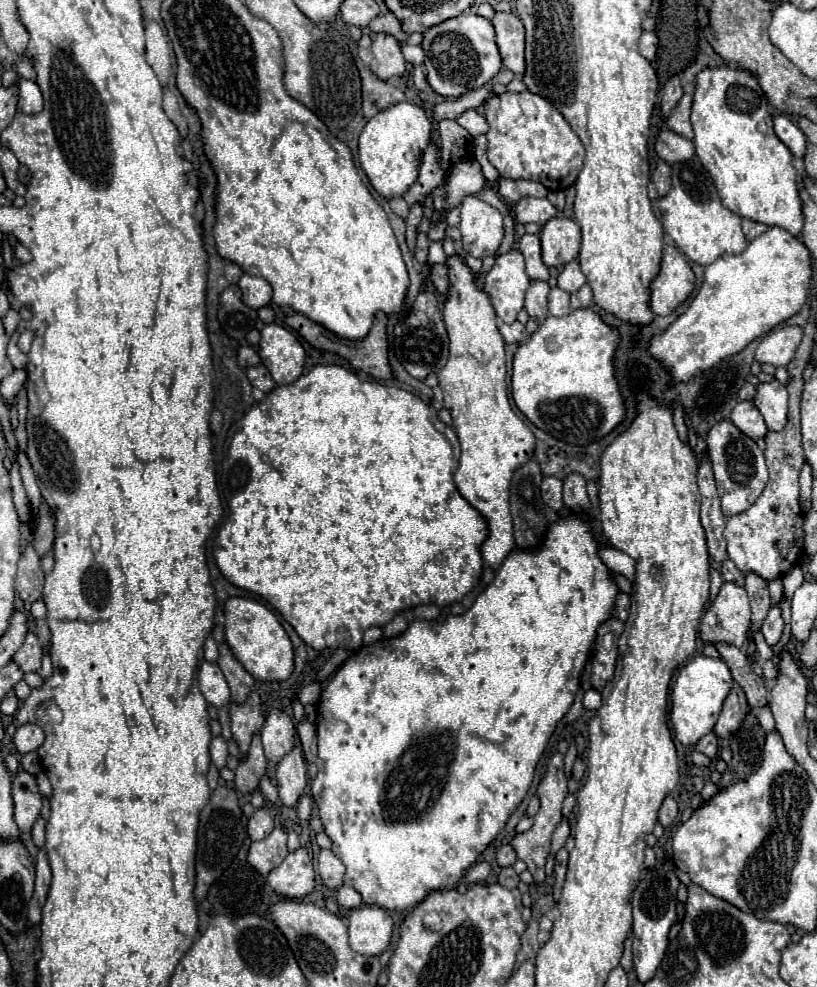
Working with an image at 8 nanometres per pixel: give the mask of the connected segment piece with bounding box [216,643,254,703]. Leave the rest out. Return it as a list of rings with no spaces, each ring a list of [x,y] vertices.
[[[220,643],[218,651],[220,651],[220,657],[216,663],[220,665],[220,669],[222,669],[228,685],[230,685],[232,701],[236,701],[236,703],[246,701],[246,695],[254,687],[254,677],[240,665],[240,661],[232,655],[232,651],[226,643]]]

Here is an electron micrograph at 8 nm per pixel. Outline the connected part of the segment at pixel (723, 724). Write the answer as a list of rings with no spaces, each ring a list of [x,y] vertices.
[[[734,685],[730,695],[728,695],[728,699],[724,701],[720,719],[718,719],[716,727],[714,727],[714,733],[718,737],[730,737],[730,733],[734,733],[742,725],[744,713],[748,713],[746,695],[738,685]]]

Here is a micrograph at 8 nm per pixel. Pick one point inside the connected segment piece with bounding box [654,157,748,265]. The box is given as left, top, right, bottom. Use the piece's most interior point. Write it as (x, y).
(692, 215)

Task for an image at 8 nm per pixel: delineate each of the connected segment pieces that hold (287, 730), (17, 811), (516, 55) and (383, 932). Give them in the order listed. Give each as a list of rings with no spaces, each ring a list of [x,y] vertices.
[[[272,709],[260,731],[266,759],[278,763],[294,747],[296,727],[282,709]]]
[[[18,771],[12,781],[12,799],[16,825],[20,827],[20,833],[28,833],[42,809],[42,795],[38,791],[36,777],[26,771]]]
[[[496,13],[492,19],[496,29],[496,43],[502,55],[504,67],[508,67],[516,77],[526,71],[524,65],[524,25],[512,13]]]
[[[360,905],[348,915],[350,947],[360,955],[380,955],[392,937],[392,917],[382,907]]]

